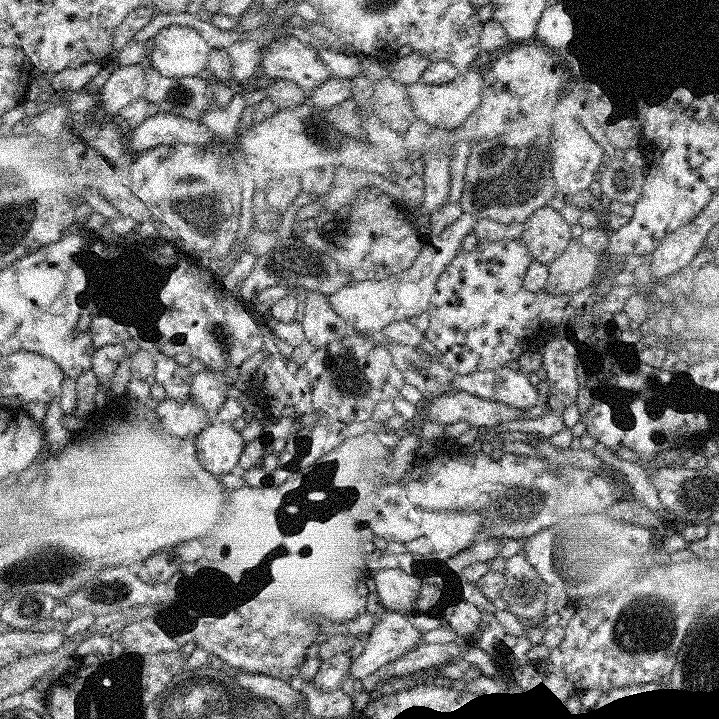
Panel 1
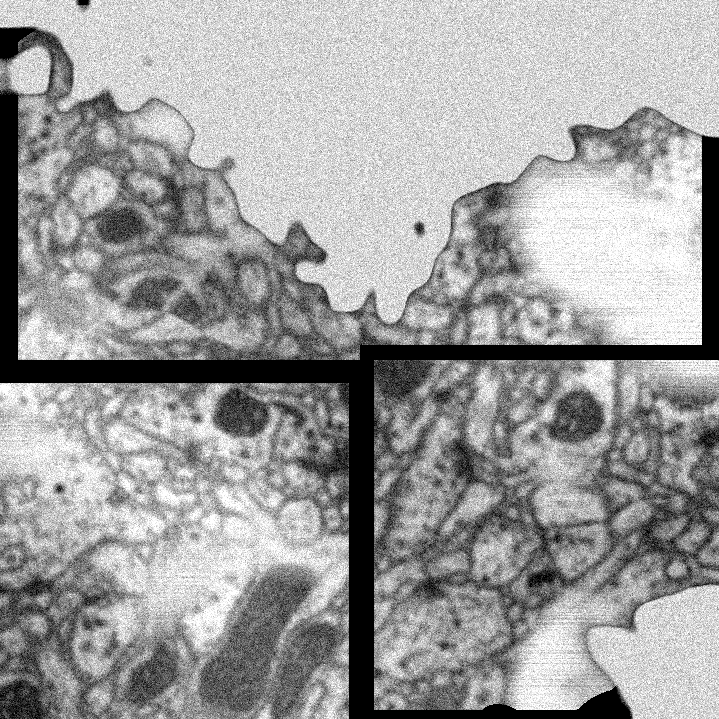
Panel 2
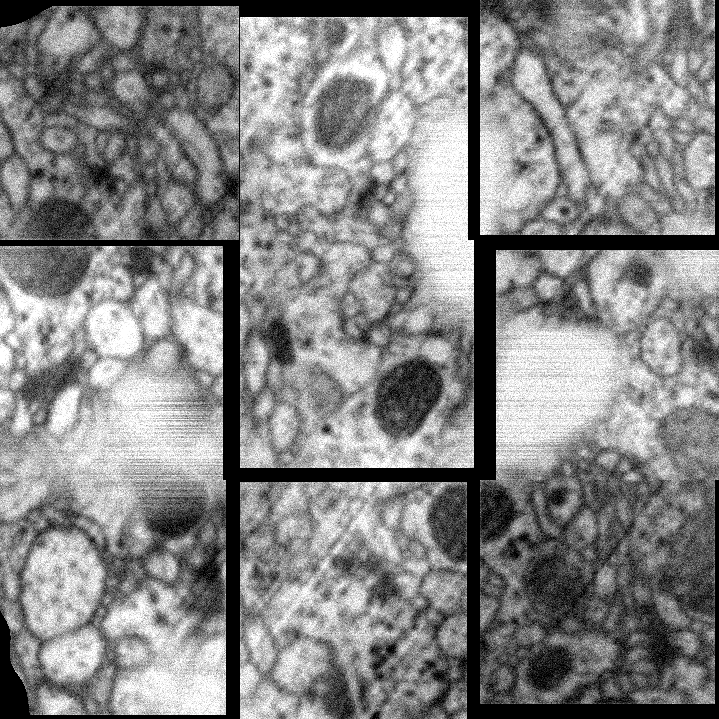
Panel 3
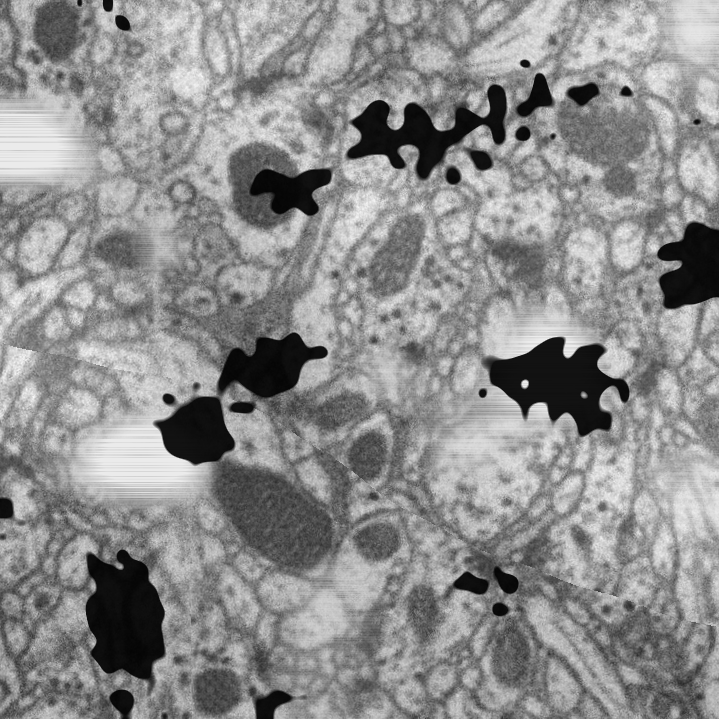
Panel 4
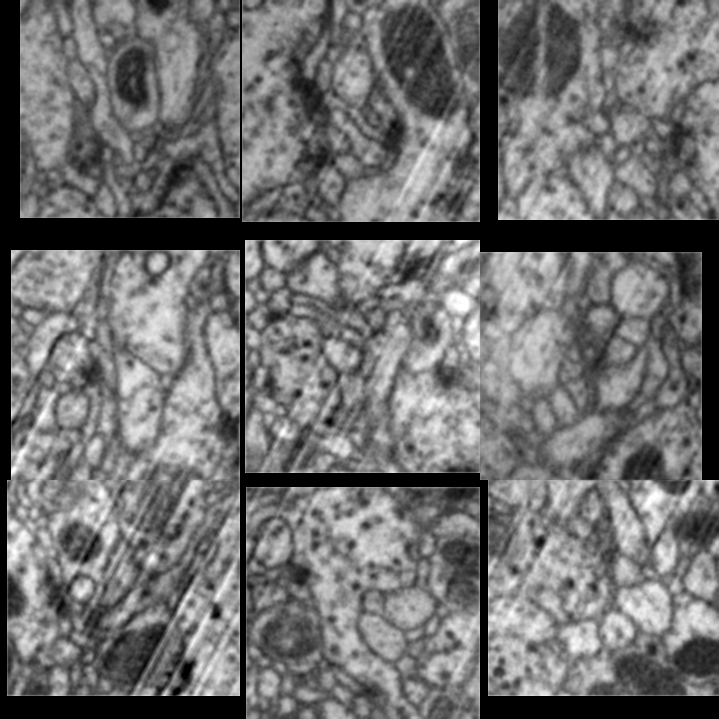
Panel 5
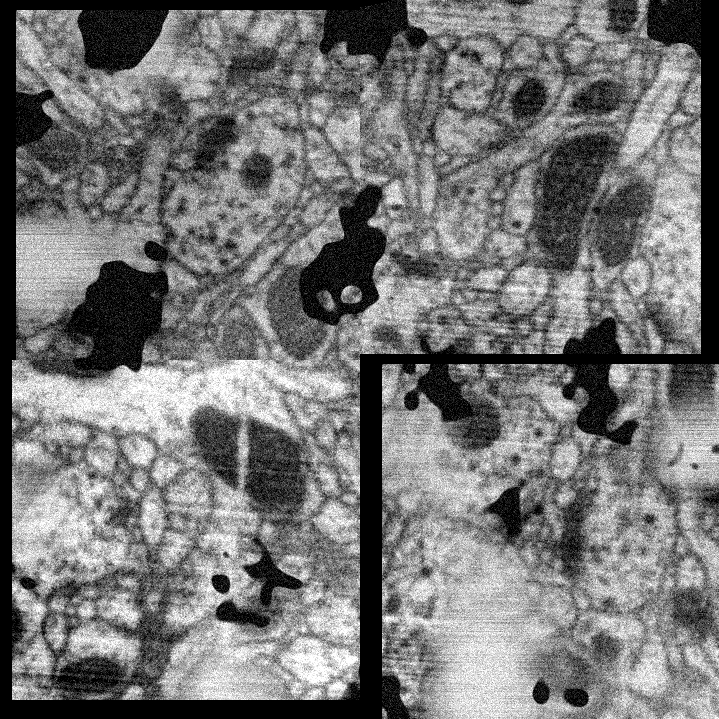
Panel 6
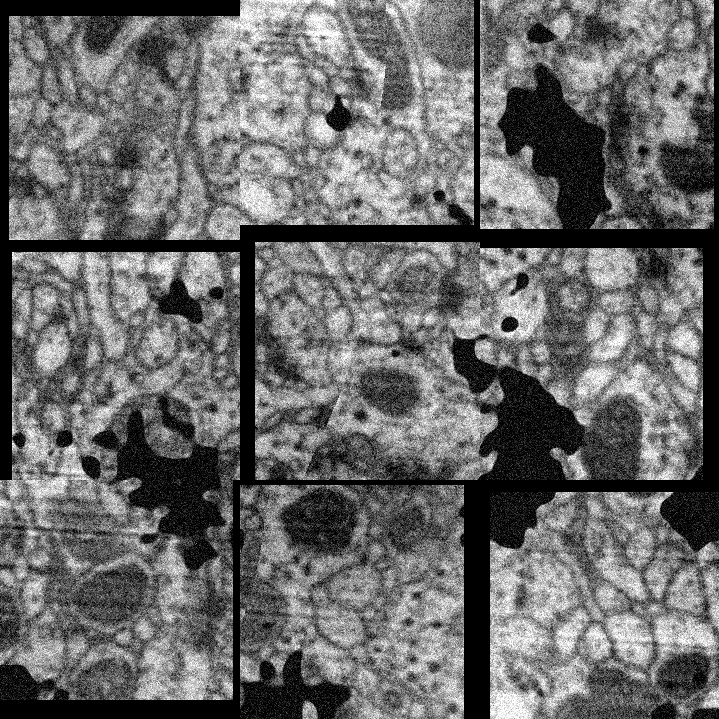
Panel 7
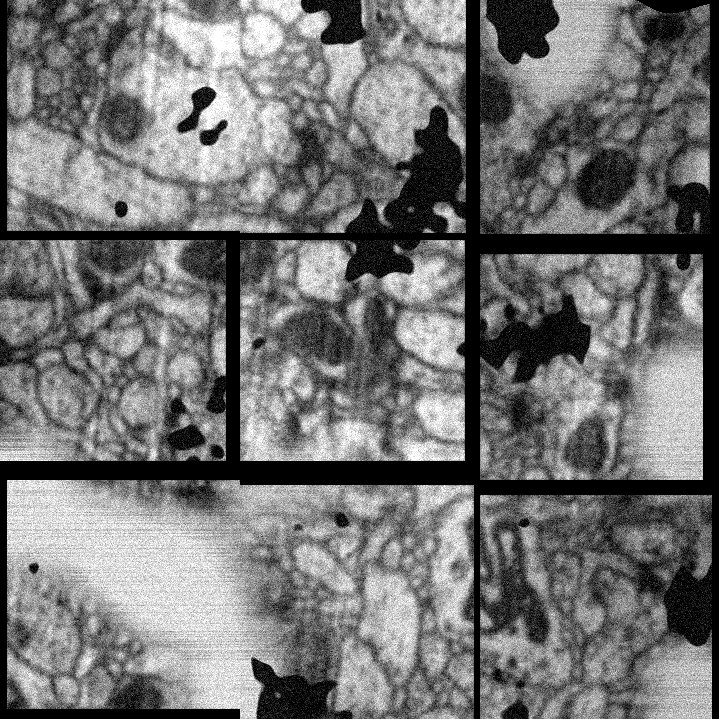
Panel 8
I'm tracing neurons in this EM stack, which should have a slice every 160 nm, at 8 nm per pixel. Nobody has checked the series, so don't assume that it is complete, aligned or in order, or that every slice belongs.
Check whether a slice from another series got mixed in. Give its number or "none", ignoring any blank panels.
8

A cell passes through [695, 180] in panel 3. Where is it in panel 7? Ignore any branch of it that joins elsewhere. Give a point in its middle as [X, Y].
[44, 166]

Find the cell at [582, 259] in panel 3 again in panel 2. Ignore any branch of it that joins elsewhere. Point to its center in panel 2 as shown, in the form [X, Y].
[301, 519]

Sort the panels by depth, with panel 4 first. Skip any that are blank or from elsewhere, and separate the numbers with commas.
4, 6, 2, 1, 5, 7, 3

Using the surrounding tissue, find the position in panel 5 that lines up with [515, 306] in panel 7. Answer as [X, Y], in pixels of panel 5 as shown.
[550, 328]

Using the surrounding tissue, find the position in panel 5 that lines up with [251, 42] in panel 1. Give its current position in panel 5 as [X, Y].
[634, 366]

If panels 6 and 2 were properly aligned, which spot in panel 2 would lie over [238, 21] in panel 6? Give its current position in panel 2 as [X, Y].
[407, 482]

